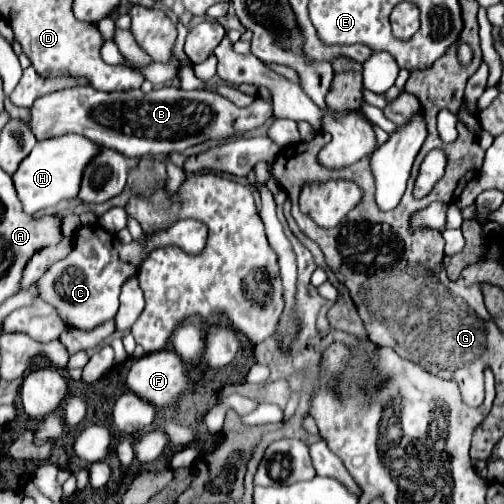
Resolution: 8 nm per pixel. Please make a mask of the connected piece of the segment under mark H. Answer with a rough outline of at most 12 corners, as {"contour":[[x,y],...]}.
{"contour":[[41,140],[13,174],[27,214],[75,198],[103,148]]}

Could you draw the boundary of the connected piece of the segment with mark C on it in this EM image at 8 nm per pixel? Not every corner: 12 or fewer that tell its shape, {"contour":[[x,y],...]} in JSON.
{"contour":[[197,220],[123,244],[81,226],[37,282],[69,326],[113,320],[121,286],[155,248],[203,250]]}

